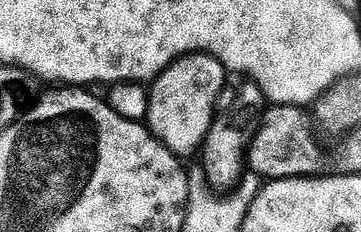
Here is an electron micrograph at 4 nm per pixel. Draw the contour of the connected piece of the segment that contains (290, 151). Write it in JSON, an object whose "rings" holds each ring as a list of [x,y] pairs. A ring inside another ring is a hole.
{"rings":[[[302,106],[267,107],[268,115],[261,117],[258,129],[249,147],[248,161],[253,175],[264,180],[316,176],[320,170],[320,150],[316,147],[316,134],[308,123],[308,110]]]}

